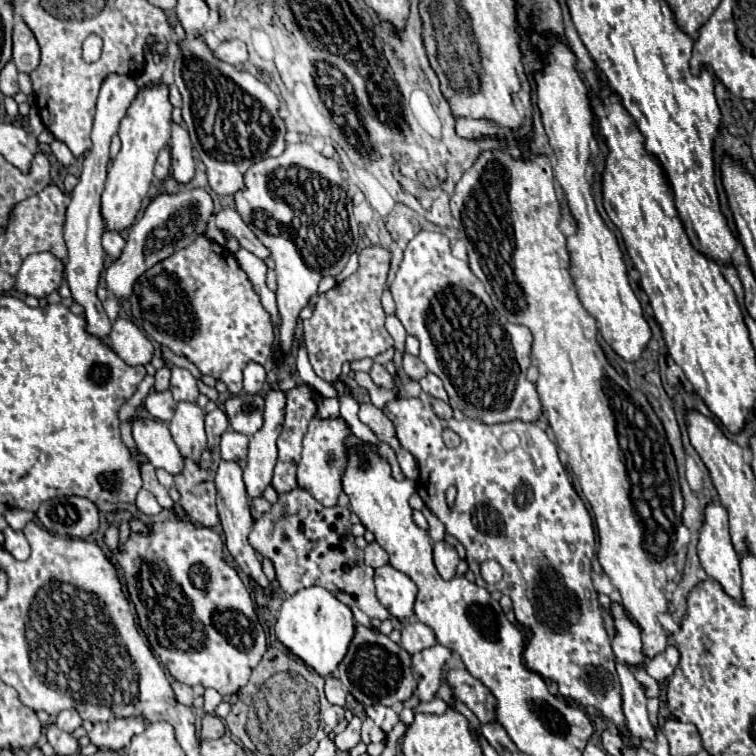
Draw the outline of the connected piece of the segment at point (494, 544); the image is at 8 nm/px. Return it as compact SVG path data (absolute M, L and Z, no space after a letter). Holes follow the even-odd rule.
M396 398L384 406L384 414L394 422L400 444L418 460L418 494L422 496L426 506L442 520L446 532L464 546L466 562L470 570L476 574L476 584L488 588L490 592L500 590L502 594L508 594L512 598L516 620L524 626L526 632L526 666L542 678L554 680L560 688L560 694L568 702L576 706L594 706L608 722L612 722L618 728L628 748L640 748L642 740L626 732L620 680L614 668L616 658L604 628L598 594L592 584L590 558L578 538L576 526L572 524L572 512L576 512L576 504L572 500L574 488L568 480L564 464L558 458L556 444L534 422L512 420L488 426L472 418L464 418L460 422L452 418L446 422L446 426L456 430L462 442L458 448L446 448L442 440L444 420L440 420L432 412L430 404L424 404L416 398ZM450 486L456 486L458 490L452 508L446 504L446 490ZM490 558L504 568L502 580L494 586L488 586L480 578L480 564Z

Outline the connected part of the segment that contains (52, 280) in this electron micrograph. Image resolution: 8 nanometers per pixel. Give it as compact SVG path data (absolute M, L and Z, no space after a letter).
M38 252L24 260L18 276L16 290L36 298L46 298L58 290L64 280L64 264L50 252Z

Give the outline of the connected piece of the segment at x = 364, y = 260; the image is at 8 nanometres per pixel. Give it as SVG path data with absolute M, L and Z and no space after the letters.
M380 246L362 248L358 270L352 276L338 282L332 290L318 294L312 318L304 320L304 340L314 372L326 382L334 382L340 378L340 368L344 362L374 358L380 352L392 348L394 340L384 328L386 316L380 304L388 268L390 268L388 250Z

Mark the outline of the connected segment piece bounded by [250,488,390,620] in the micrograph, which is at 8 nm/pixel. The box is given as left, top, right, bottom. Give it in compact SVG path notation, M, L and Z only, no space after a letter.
M296 488L284 496L278 496L278 502L272 504L272 510L268 514L260 514L254 522L254 528L250 532L250 546L260 552L264 558L270 558L276 568L276 580L280 582L280 590L284 594L294 594L308 586L322 586L328 592L332 592L340 602L346 606L358 606L362 612L366 612L370 618L386 620L390 618L390 612L380 604L374 592L374 570L364 566L364 552L356 548L354 536L350 532L350 508L326 508L320 502L316 502L306 490Z

